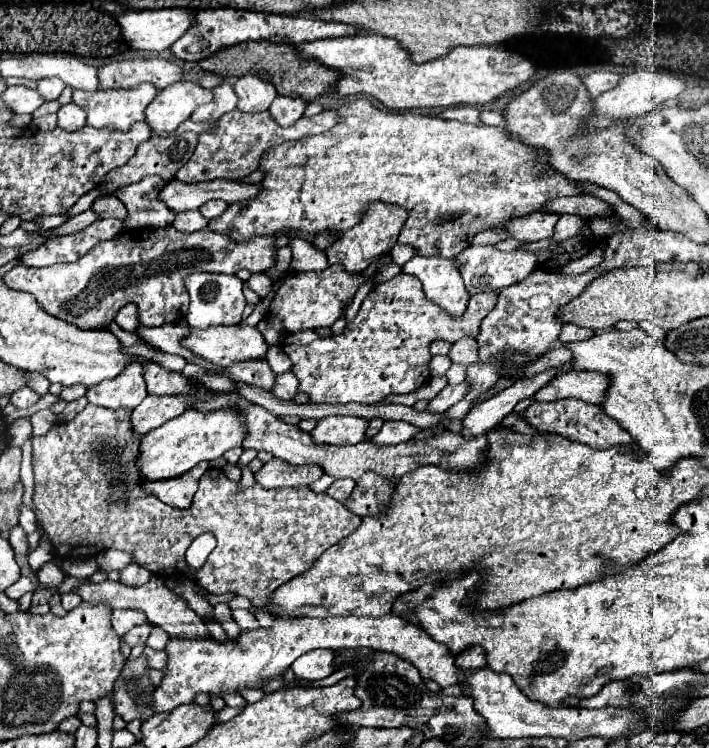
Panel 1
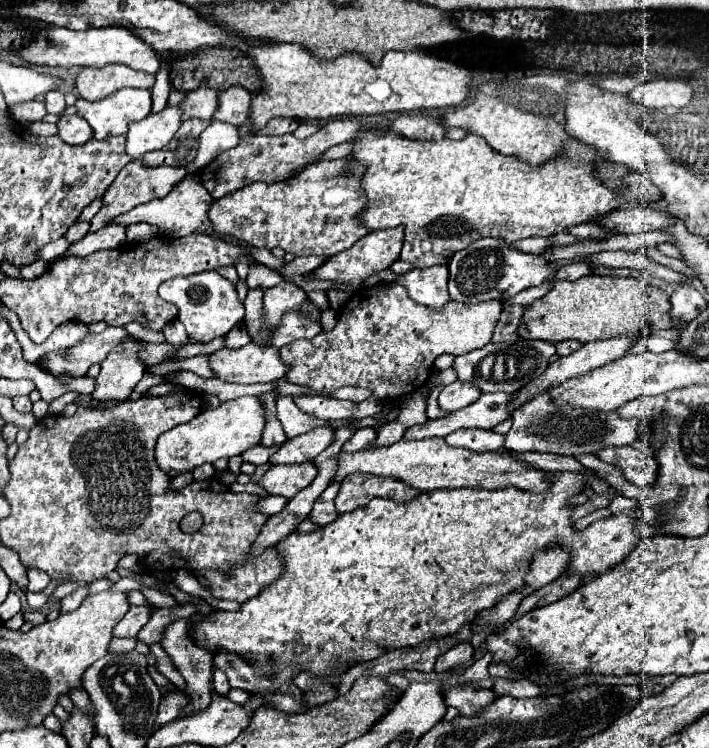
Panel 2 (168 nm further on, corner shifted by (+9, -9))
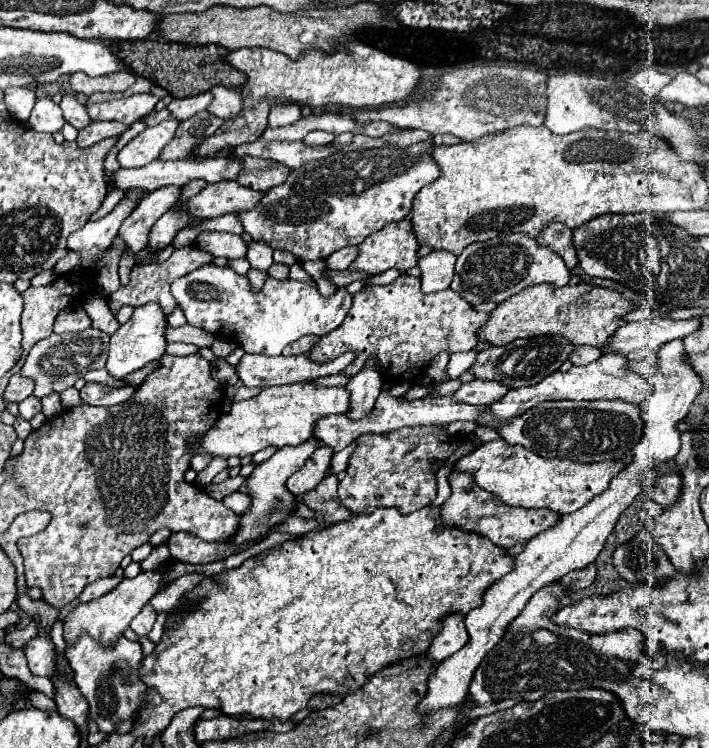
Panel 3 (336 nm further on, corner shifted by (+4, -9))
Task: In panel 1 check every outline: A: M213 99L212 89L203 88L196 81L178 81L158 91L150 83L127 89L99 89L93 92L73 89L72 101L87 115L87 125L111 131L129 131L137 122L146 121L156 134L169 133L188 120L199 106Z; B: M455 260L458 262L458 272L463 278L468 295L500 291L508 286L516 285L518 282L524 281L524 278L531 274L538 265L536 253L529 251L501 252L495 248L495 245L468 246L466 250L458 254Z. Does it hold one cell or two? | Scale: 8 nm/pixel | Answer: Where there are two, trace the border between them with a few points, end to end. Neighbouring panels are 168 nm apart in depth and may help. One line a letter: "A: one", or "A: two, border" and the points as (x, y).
A: two, border (158, 91), (145, 108), (144, 117), (146, 120)
B: one

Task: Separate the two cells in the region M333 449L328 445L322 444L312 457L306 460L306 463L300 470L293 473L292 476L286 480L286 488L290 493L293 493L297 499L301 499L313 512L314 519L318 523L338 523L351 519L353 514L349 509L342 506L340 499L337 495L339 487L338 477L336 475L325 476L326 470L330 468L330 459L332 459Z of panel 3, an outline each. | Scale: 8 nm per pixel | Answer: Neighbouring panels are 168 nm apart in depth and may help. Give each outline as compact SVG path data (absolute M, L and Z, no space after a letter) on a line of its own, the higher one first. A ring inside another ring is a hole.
M322 444L300 470L288 477L286 480L288 491L299 499L302 495L308 494L308 491L315 490L325 478L326 470L331 467L332 455L333 449Z
M328 475L319 483L319 486L316 486L315 490L308 491L308 494L300 498L314 512L314 519L318 523L344 522L353 517L350 510L340 503L337 495L338 487L338 477Z

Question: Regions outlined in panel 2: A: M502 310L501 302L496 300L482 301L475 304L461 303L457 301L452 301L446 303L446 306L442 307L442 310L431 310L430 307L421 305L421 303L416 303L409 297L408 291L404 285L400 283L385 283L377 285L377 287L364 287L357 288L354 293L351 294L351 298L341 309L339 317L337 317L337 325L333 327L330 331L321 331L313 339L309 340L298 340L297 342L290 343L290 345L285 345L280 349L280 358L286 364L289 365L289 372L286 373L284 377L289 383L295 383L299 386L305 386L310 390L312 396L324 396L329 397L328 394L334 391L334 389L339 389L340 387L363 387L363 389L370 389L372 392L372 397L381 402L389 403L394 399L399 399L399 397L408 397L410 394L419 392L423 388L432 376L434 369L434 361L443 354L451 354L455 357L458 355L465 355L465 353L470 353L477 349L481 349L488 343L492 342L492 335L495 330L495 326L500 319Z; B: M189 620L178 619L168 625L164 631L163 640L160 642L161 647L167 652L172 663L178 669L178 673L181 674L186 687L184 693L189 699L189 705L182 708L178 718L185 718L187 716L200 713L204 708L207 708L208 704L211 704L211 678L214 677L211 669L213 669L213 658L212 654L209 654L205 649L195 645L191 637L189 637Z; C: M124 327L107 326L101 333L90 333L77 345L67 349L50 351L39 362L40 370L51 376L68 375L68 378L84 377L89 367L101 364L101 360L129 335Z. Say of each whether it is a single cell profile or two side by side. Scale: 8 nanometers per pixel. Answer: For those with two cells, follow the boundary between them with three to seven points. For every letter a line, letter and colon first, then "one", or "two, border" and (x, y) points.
A: one
B: one
C: one

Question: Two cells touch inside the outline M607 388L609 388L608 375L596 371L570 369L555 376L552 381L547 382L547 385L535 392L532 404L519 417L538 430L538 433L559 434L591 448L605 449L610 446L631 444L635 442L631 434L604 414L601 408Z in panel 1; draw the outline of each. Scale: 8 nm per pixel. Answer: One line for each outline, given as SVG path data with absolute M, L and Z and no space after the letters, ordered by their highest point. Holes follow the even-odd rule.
M570 369L548 381L547 385L535 392L532 398L533 401L539 400L539 402L573 398L601 405L607 388L609 388L608 375L596 371Z
M567 398L555 402L532 401L532 404L519 415L538 433L554 433L586 444L591 448L605 449L610 446L627 445L635 442L631 434L618 422L604 414L601 405L590 404L580 399Z

